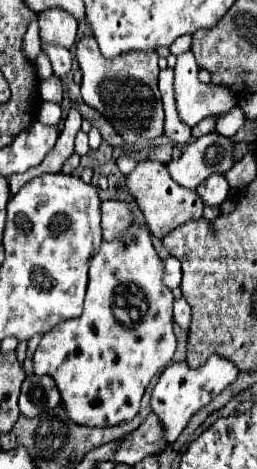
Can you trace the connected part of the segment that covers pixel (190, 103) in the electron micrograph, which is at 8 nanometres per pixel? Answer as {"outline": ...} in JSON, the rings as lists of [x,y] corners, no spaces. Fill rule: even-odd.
{"outline":[[[192,52],[178,56],[174,66],[174,92],[178,114],[188,126],[196,126],[202,118],[228,112],[236,106],[230,90],[224,92],[224,88],[214,84],[198,82],[198,64]]]}

